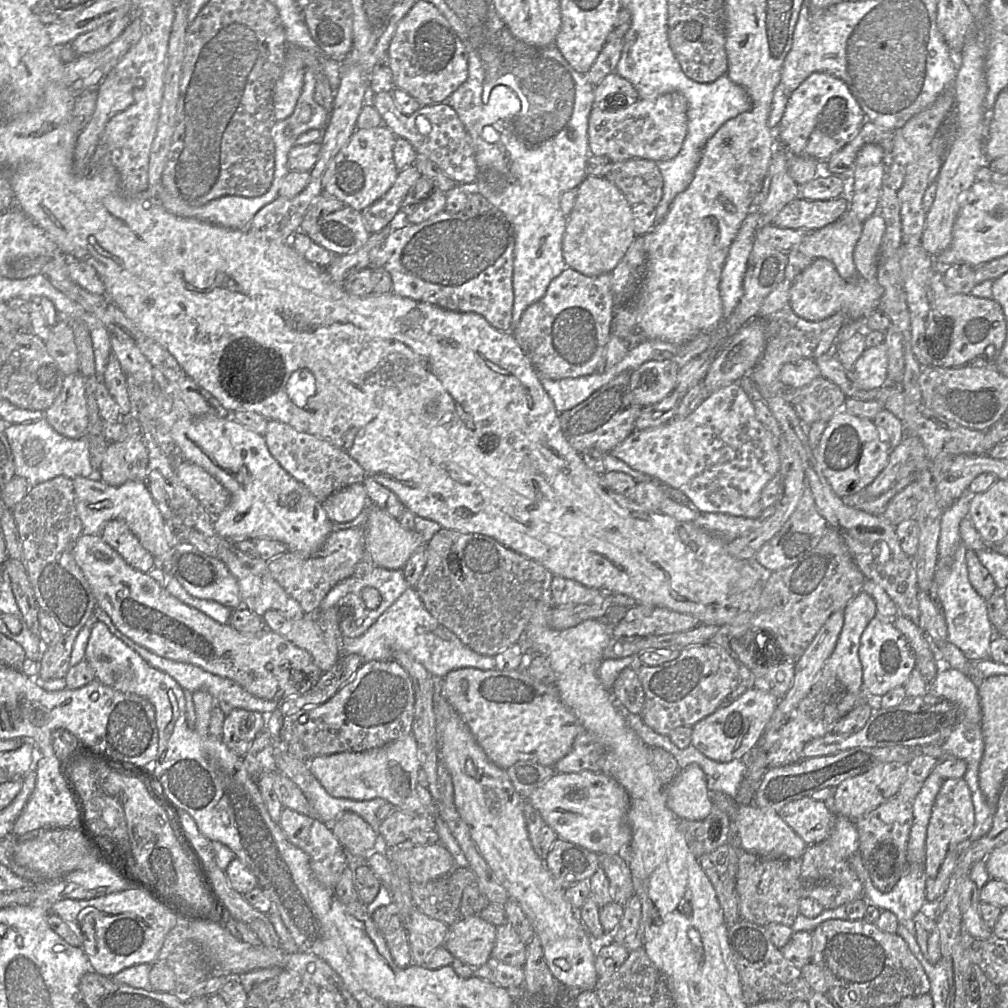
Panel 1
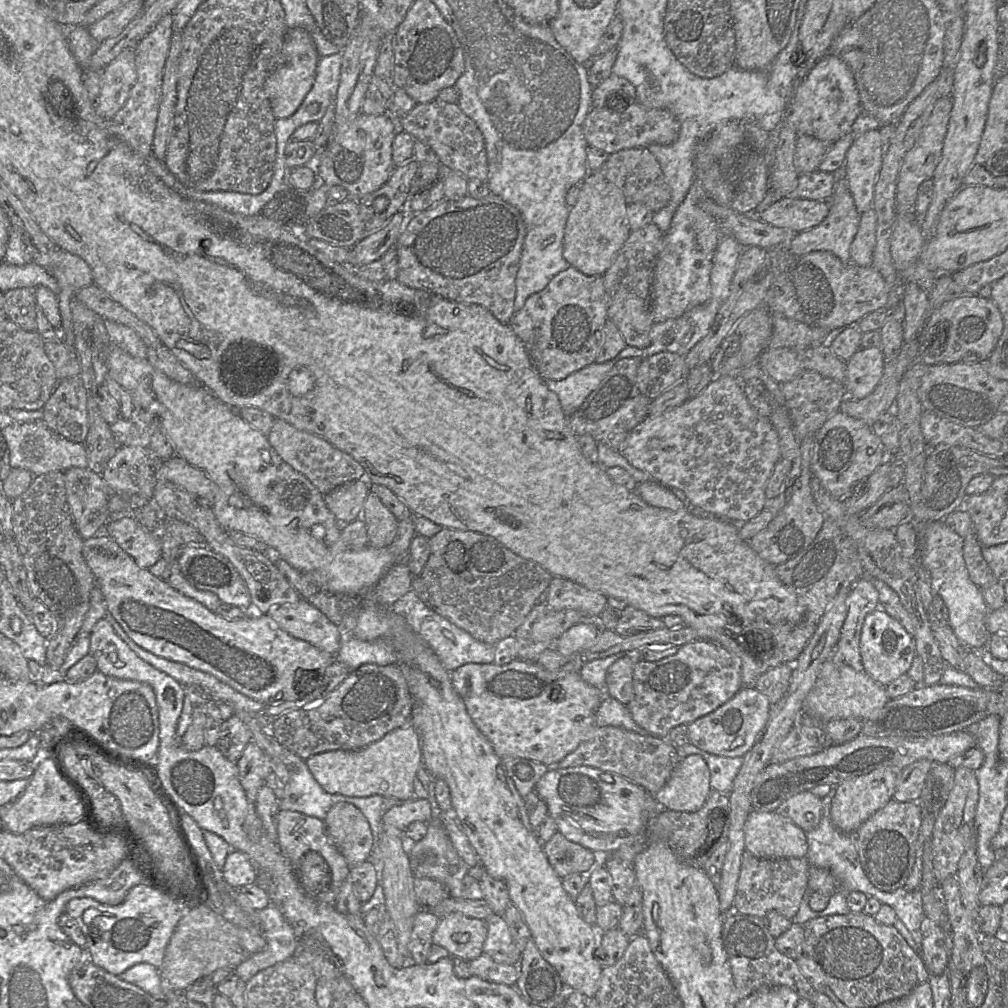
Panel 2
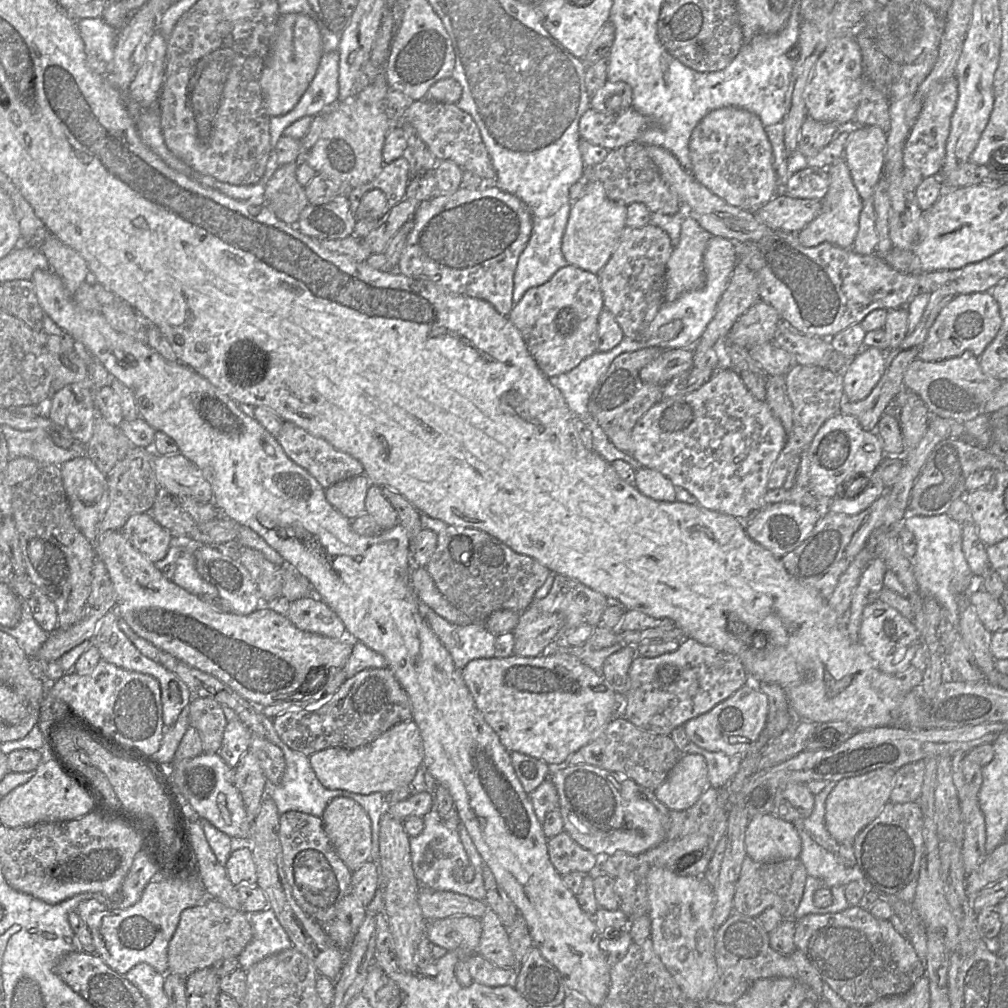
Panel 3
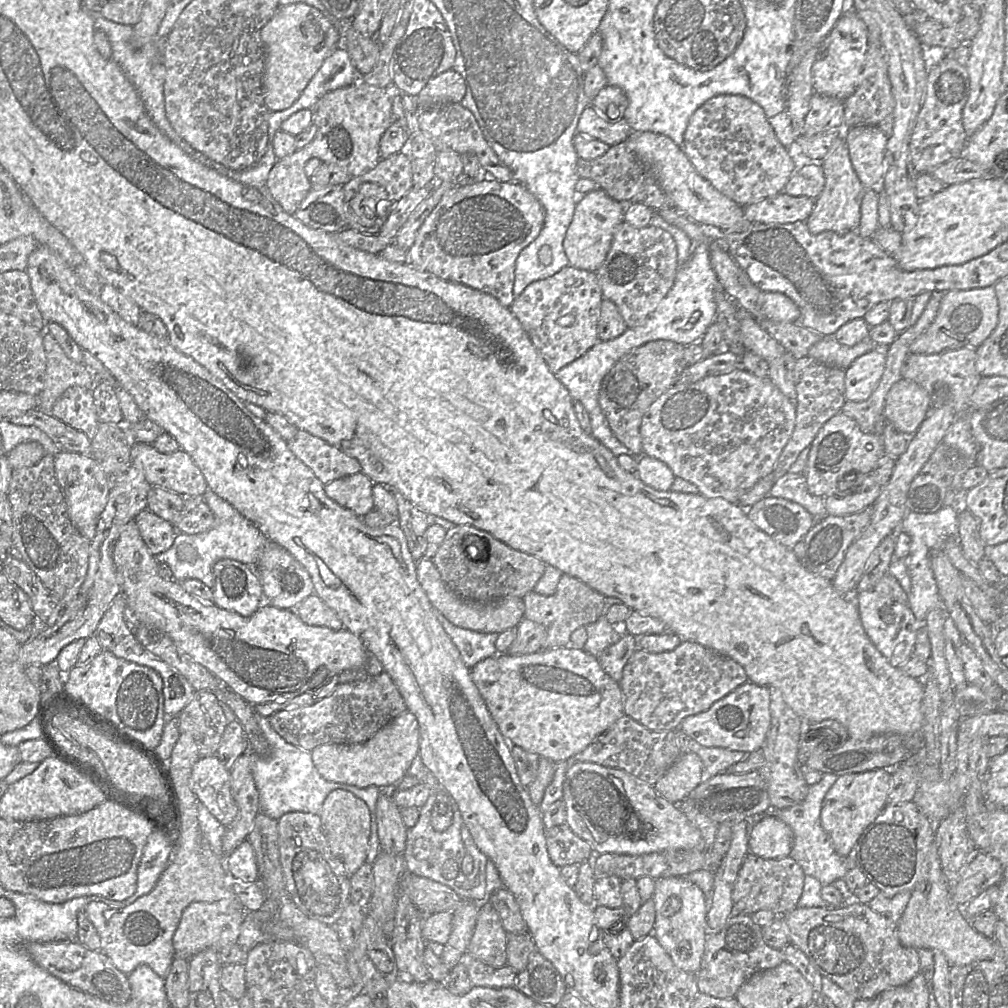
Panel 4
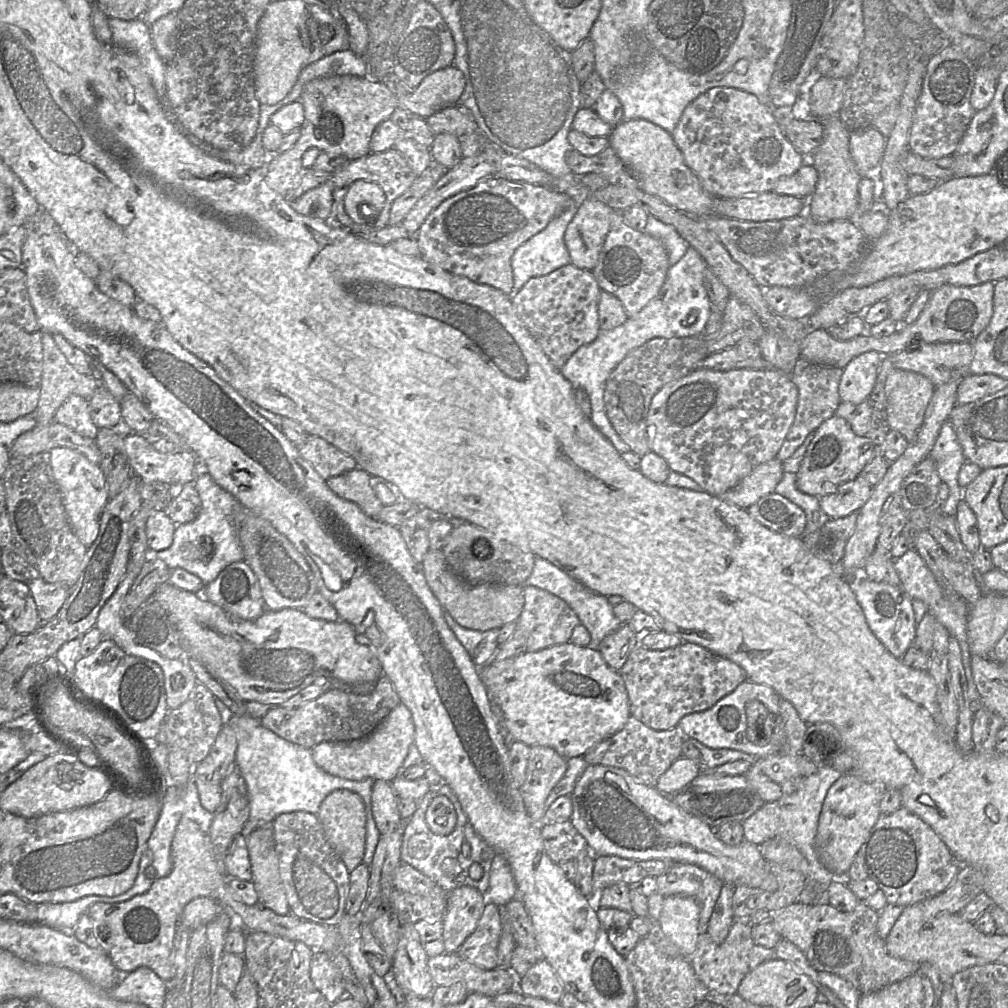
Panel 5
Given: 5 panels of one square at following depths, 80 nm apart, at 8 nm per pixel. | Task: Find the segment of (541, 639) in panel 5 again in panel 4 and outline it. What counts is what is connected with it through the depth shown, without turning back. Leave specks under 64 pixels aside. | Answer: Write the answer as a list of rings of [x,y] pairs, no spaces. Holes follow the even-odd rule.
[[[563,574],[552,595],[544,596],[531,591],[522,598],[525,604],[524,618],[545,628],[546,637],[541,650],[566,647],[570,646],[570,637],[576,629],[594,623],[605,613],[605,608],[608,608],[605,598],[581,580]]]

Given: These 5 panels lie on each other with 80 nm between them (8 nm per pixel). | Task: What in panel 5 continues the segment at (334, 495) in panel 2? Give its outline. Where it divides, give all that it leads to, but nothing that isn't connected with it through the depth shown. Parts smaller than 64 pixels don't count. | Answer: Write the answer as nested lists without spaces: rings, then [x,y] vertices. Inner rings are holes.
[[[360,467],[326,482],[338,497],[355,503],[367,516],[377,518],[385,507],[375,493],[375,479]]]

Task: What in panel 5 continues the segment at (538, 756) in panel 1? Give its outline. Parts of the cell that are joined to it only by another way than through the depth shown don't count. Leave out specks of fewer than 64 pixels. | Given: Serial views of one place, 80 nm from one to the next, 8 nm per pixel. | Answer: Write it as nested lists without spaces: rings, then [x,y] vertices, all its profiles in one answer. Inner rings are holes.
[[[571,642],[487,664],[480,669],[480,679],[490,703],[500,708],[504,729],[512,740],[529,747],[552,748],[566,760],[584,756],[591,748],[619,732],[631,716],[628,694],[620,672],[607,665],[599,650]]]

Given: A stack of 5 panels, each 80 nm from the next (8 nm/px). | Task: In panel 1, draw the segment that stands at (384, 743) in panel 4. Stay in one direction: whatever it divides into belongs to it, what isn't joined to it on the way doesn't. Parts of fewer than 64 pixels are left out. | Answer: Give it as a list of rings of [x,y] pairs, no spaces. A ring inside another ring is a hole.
[[[412,732],[384,746],[363,752],[316,756],[309,761],[309,769],[333,797],[358,801],[383,798],[400,810],[416,814],[429,813],[416,790],[421,764],[417,742]]]

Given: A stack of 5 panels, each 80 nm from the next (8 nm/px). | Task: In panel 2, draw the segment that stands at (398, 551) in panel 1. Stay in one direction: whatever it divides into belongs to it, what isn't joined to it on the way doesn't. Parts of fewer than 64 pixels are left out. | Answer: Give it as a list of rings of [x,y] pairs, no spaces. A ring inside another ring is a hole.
[[[373,492],[367,496],[362,519],[367,526],[370,546],[384,548],[394,541],[399,521]]]

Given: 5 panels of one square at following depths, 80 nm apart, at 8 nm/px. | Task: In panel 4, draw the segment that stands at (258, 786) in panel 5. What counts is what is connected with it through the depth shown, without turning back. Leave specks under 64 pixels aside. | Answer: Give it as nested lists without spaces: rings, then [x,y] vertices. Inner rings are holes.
[[[256,713],[256,721],[270,746],[270,753],[267,756],[250,753],[252,773],[259,793],[260,812],[275,820],[278,820],[289,812],[306,812],[320,816],[324,801],[332,791],[337,789],[347,790],[362,799],[369,808],[371,816],[371,834],[366,863],[373,865],[380,853],[376,804],[380,794],[384,791],[376,786],[359,788],[348,784],[325,780],[314,765],[311,752],[305,751],[283,739],[274,730],[269,718]]]

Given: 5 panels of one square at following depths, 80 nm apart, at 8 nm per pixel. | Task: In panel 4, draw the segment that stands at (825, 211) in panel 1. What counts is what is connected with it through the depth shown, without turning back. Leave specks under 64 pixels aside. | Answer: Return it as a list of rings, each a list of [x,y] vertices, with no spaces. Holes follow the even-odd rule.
[[[783,191],[752,204],[742,206],[745,217],[752,223],[786,224],[806,221],[815,200],[807,196],[791,196]]]

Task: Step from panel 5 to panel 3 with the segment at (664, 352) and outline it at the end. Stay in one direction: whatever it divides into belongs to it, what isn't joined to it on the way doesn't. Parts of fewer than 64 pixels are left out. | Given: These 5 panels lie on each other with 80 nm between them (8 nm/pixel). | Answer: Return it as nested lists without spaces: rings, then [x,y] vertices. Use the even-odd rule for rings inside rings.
[[[646,347],[618,356],[600,378],[588,403],[589,415],[598,423],[613,445],[630,455],[633,448],[632,431],[635,424],[656,402],[663,398],[663,386],[643,382],[639,373],[663,350],[665,349],[660,347]]]

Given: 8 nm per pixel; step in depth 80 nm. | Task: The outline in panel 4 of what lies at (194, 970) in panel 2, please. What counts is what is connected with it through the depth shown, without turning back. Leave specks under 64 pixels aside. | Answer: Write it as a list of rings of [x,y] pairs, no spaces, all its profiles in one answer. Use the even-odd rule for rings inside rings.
[[[239,899],[191,903],[183,910],[173,935],[174,957],[190,960],[203,950],[214,949],[220,951],[225,947],[236,944],[246,912]]]

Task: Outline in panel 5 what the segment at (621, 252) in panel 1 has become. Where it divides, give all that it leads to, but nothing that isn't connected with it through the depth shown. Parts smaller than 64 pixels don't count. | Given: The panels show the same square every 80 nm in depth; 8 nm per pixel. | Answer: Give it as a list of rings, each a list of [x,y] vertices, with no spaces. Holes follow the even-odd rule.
[[[592,196],[580,201],[564,233],[571,264],[582,270],[592,271],[595,268],[610,230],[614,211]]]

